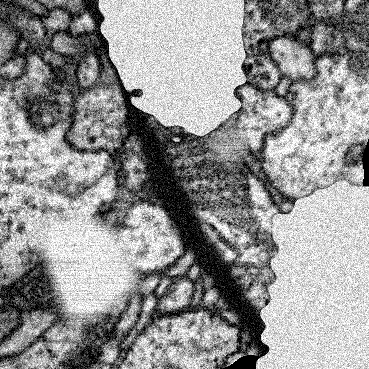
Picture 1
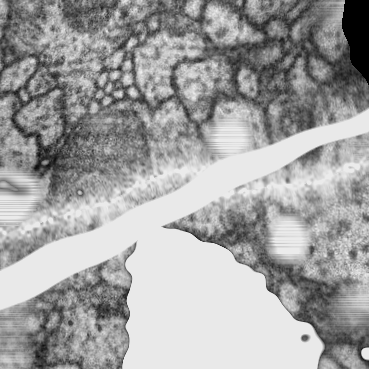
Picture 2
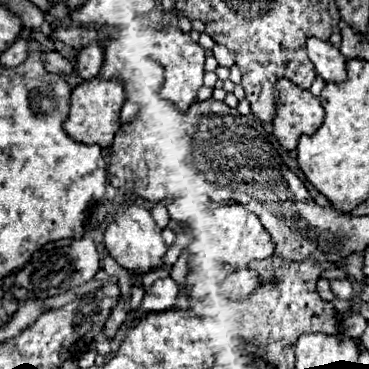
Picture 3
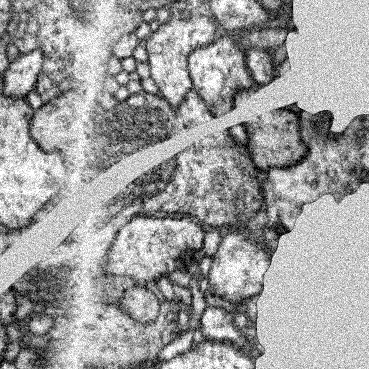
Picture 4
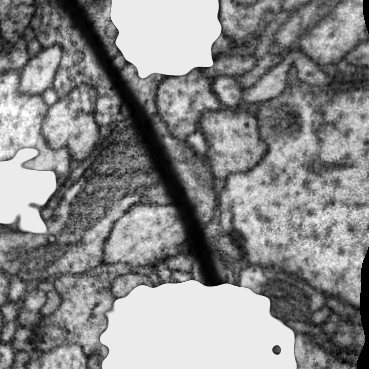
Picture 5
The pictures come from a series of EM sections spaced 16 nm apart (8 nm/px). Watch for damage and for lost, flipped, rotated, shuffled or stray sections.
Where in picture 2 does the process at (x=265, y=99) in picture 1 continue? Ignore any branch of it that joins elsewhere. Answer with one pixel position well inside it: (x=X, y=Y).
(x=40, y=115)

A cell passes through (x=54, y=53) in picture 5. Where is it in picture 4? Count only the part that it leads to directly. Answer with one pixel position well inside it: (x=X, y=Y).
(x=18, y=82)

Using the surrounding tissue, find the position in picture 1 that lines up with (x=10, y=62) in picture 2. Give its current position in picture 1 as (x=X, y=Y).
(x=303, y=42)

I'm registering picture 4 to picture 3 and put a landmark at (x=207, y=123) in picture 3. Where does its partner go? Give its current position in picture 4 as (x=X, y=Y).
(x=151, y=117)

